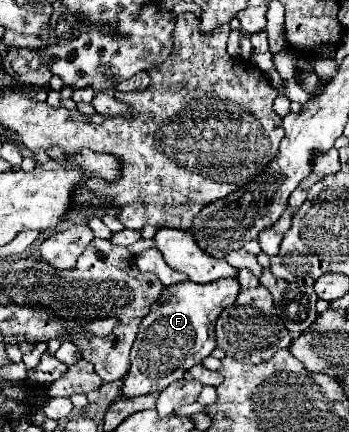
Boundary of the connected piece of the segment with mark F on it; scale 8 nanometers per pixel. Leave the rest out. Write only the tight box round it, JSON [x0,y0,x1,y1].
[120,279,240,399]

